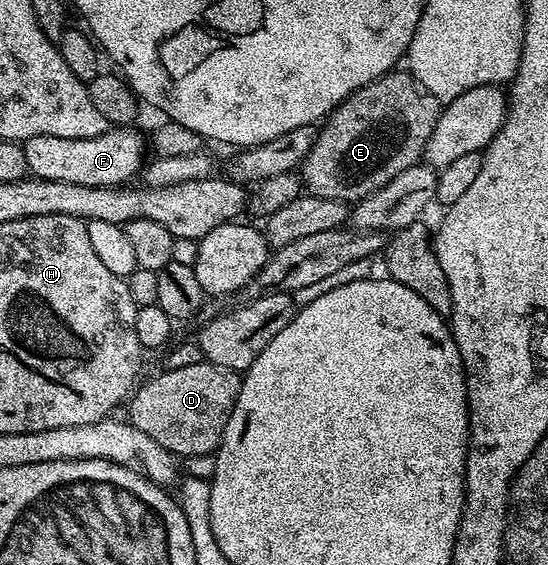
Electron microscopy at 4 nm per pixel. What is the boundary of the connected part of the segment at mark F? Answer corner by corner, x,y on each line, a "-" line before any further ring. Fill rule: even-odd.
110,128
87,140
31,136
25,139
23,145
32,177
84,186
120,186
128,183
142,173
147,158
147,138
137,128

